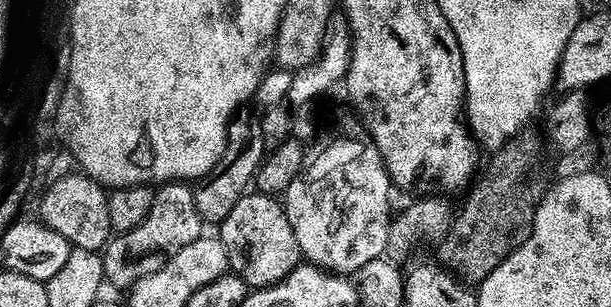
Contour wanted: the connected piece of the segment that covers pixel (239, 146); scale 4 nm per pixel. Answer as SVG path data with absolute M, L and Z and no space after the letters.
M236 118L228 126L228 145L224 148L224 159L212 169L210 175L195 189L196 209L201 221L212 223L212 226L219 226L234 210L234 206L249 191L250 185L256 179L256 173L260 165L266 159L266 147L264 144L263 130L254 119L240 120Z

